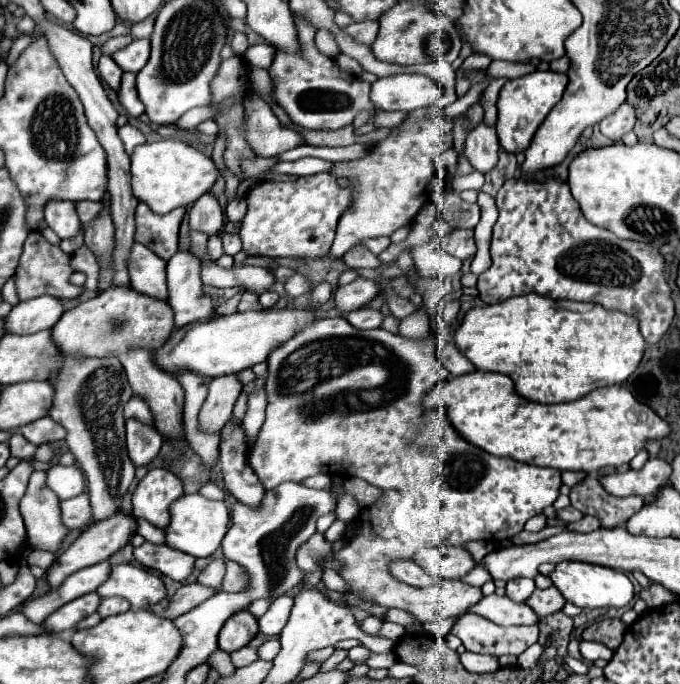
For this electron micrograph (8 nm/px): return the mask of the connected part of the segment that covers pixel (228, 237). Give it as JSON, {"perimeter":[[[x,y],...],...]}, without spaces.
{"perimeter":[[[221,233],[221,241],[227,255],[235,255],[241,251],[241,237],[237,233]]]}

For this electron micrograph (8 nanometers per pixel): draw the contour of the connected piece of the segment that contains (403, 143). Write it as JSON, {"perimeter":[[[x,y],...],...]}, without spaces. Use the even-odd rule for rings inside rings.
{"perimeter":[[[437,107],[411,111],[405,123],[393,129],[393,133],[379,143],[373,155],[357,161],[335,163],[331,173],[355,181],[357,199],[353,203],[353,209],[343,213],[343,217],[339,219],[337,235],[329,251],[333,259],[343,257],[351,247],[367,237],[389,237],[399,227],[411,223],[413,215],[417,215],[423,207],[423,191],[435,173],[433,157],[453,147],[451,125],[453,121],[441,117]]]}

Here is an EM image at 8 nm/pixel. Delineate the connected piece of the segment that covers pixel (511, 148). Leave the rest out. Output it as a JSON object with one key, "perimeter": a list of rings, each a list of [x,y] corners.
{"perimeter":[[[533,71],[525,77],[507,81],[497,99],[497,137],[499,137],[499,149],[505,153],[523,153],[543,123],[543,119],[549,115],[549,111],[561,101],[563,91],[567,87],[567,75],[555,73],[555,71]]]}

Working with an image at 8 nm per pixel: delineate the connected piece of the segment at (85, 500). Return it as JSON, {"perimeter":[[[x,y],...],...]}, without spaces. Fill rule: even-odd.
{"perimeter":[[[81,493],[79,497],[67,499],[61,503],[61,513],[63,513],[63,523],[69,529],[83,529],[89,523],[93,523],[93,509],[87,493]]]}

